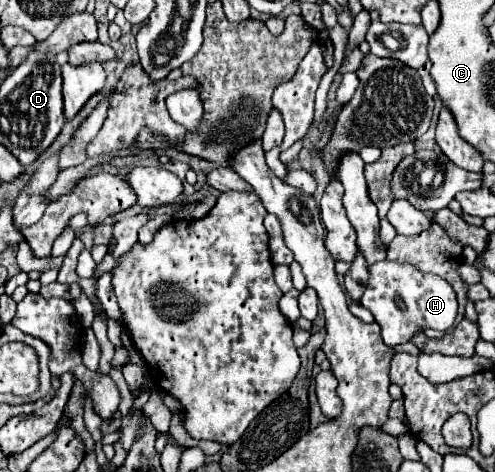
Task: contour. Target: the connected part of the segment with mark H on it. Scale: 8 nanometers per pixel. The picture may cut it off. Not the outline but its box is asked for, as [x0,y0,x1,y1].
[360,259,458,347]

